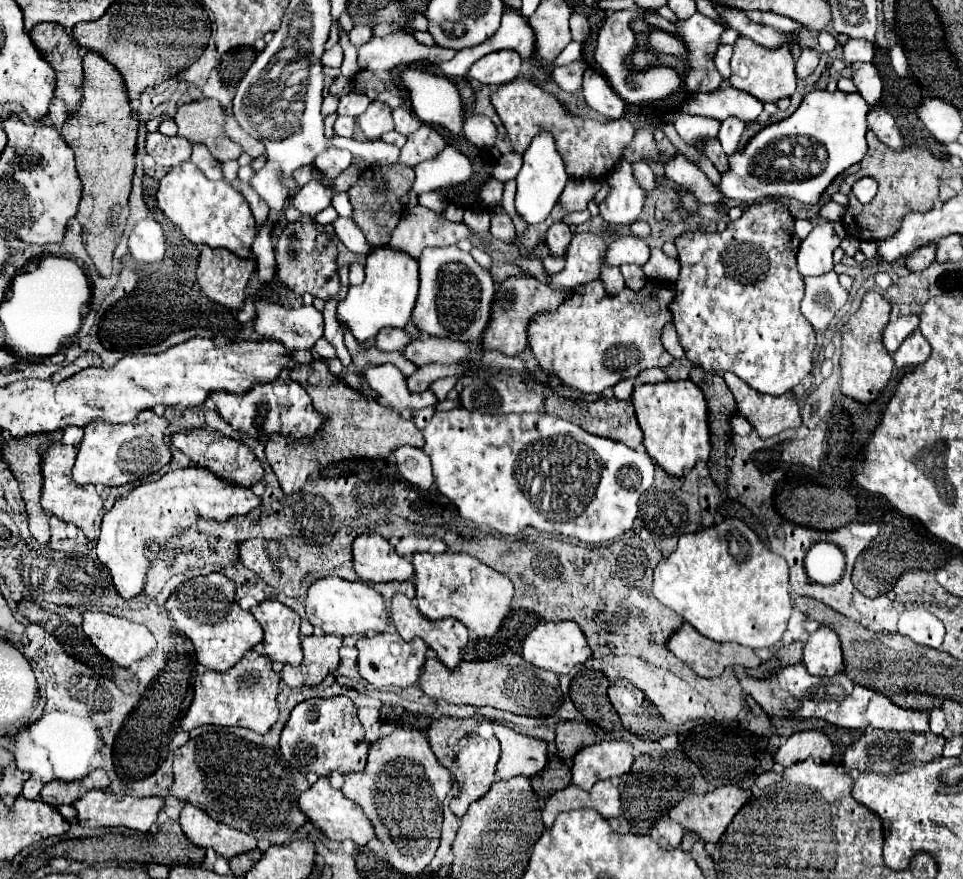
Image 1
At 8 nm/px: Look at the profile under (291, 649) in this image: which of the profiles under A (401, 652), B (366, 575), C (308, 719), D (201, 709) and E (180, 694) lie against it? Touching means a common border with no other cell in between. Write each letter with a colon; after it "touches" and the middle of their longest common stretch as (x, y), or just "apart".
A: apart
B: apart
C: apart
D: touches (266, 656)
E: apart

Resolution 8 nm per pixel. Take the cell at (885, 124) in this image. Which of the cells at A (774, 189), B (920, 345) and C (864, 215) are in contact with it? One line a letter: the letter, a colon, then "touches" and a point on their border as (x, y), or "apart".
A: touches (867, 118)
B: apart
C: touches (885, 145)

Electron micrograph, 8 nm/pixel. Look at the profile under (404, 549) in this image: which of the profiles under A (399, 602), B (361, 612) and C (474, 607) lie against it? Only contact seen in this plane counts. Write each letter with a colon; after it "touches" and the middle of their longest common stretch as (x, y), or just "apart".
A: apart
B: apart
C: touches (426, 551)

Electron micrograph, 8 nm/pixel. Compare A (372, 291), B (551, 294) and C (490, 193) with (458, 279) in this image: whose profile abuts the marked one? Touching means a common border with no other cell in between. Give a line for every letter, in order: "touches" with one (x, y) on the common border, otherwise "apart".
A: touches (417, 289)
B: touches (490, 311)
C: apart

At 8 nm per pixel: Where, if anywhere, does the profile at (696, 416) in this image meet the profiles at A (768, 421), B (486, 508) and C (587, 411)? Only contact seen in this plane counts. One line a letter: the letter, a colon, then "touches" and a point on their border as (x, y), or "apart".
A: apart
B: touches (650, 457)
C: touches (637, 420)

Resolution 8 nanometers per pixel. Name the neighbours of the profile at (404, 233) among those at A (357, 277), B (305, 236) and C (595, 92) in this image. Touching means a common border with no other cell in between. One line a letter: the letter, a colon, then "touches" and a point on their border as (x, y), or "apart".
A: apart
B: apart
C: apart

